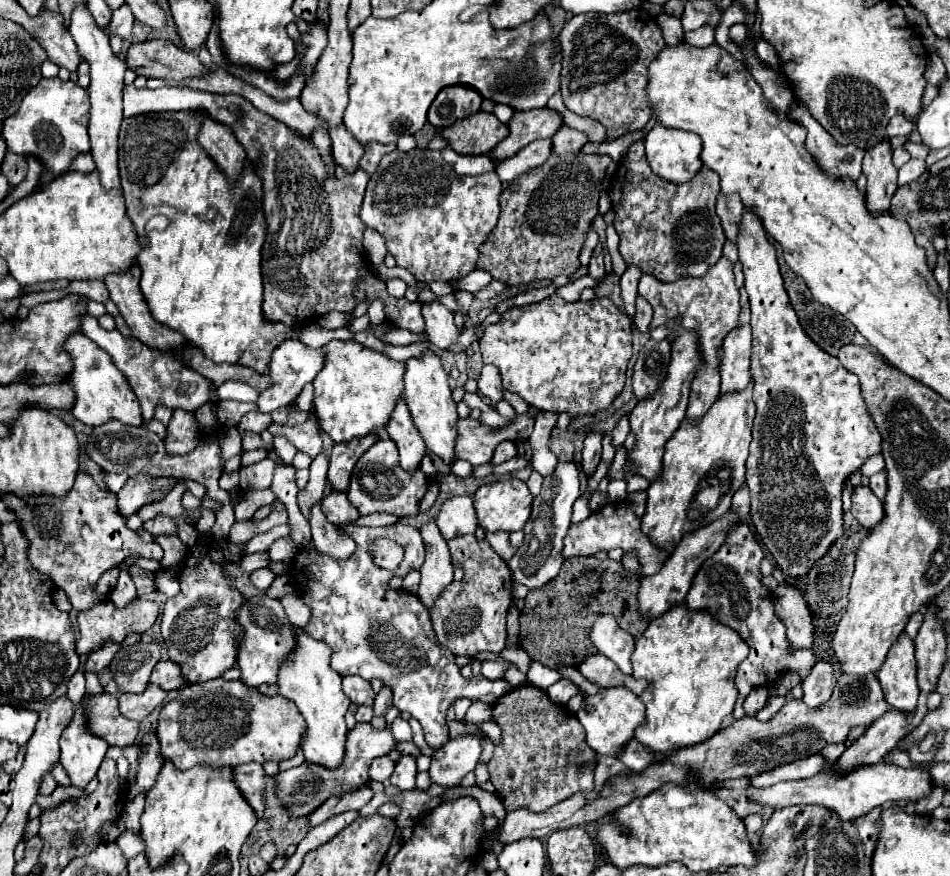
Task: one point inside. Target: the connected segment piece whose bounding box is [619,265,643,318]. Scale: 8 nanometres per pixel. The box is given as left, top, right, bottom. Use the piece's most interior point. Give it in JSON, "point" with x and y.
{"point":[630,279]}

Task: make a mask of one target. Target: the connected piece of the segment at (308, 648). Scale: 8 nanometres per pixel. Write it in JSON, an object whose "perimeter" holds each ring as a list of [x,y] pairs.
{"perimeter":[[[297,627],[295,631],[297,631],[297,647],[289,655],[289,659],[281,665],[279,693],[297,705],[299,713],[307,723],[307,733],[301,745],[305,761],[337,769],[345,755],[345,737],[349,731],[345,725],[345,713],[351,701],[347,701],[347,695],[341,689],[341,675],[329,667],[331,649],[323,641],[307,637],[303,629]]]}

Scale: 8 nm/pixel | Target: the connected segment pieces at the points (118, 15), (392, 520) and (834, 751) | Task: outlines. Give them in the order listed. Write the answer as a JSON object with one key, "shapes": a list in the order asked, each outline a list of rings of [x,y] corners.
{"shapes":[[[[121,5],[119,9],[113,11],[111,15],[111,25],[107,27],[111,33],[119,35],[121,39],[131,37],[131,25],[135,23],[135,17],[127,5]]],[[[366,515],[359,517],[359,521],[356,521],[356,525],[382,527],[395,525],[397,521],[399,521],[399,517],[391,517],[391,515]]],[[[825,745],[825,747],[821,749],[821,755],[827,757],[827,763],[829,763],[829,765],[833,765],[833,763],[841,757],[843,751],[845,751],[845,745]]]]}

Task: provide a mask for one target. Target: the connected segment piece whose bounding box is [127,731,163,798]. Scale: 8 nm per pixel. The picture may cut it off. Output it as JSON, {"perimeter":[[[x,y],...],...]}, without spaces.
{"perimeter":[[[153,731],[143,735],[143,741],[147,743],[145,755],[139,759],[139,773],[137,773],[136,784],[130,785],[127,798],[134,798],[139,792],[147,793],[159,775],[159,769],[163,765],[163,757],[159,753],[159,739]]]}

